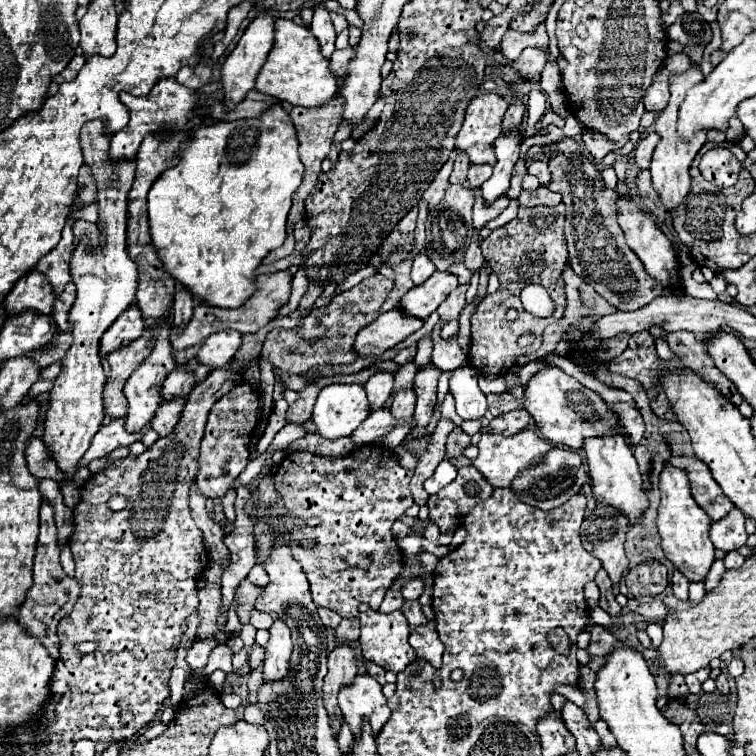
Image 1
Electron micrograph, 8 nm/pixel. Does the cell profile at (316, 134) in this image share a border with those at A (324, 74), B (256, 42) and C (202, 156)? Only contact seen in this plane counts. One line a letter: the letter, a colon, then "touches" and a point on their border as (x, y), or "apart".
A: touches (315, 107)
B: apart
C: touches (300, 161)

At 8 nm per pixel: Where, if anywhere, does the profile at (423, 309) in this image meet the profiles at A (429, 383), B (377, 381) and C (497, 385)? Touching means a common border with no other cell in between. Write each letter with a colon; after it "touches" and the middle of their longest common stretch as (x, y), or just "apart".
A: apart
B: apart
C: apart

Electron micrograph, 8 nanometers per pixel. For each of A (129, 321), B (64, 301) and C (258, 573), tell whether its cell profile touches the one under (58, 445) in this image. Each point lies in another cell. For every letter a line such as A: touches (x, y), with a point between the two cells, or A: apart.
A: touches (109, 327)
B: touches (71, 305)
C: apart

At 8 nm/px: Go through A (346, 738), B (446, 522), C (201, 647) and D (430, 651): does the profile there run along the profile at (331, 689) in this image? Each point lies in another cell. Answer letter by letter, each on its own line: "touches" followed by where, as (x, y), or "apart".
A: touches (340, 726)
B: apart
C: apart
D: apart

